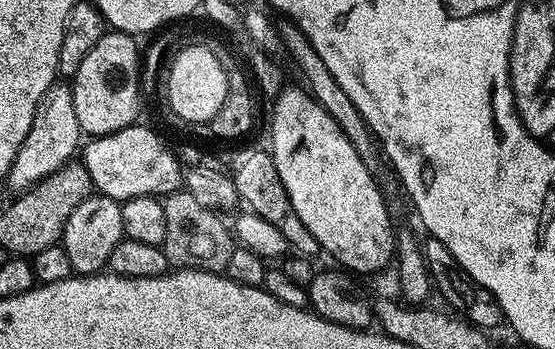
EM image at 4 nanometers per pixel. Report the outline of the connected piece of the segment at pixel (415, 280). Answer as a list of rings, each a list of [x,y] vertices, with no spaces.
[[[291,21],[281,22],[278,27],[278,34],[283,46],[285,48],[288,46],[289,53],[292,54],[293,59],[300,66],[301,73],[308,81],[309,87],[307,86],[307,88],[310,90],[312,97],[323,105],[326,113],[330,113],[330,117],[334,117],[334,121],[338,121],[342,133],[346,133],[346,137],[354,145],[358,157],[362,157],[366,169],[374,177],[376,184],[380,186],[380,192],[384,198],[384,204],[388,206],[388,215],[392,219],[396,237],[394,268],[396,267],[396,283],[400,286],[401,297],[399,296],[399,298],[408,305],[427,304],[424,302],[427,301],[428,294],[433,294],[434,291],[432,274],[428,271],[428,266],[424,260],[424,248],[421,240],[419,238],[416,240],[416,235],[412,232],[411,225],[408,224],[408,215],[404,212],[406,192],[400,186],[400,179],[396,176],[395,169],[388,162],[376,136],[366,125],[362,113],[358,113],[358,109],[354,109],[354,101],[350,101],[350,97],[346,97],[342,85],[338,85],[338,81],[334,81],[334,77],[330,77],[330,69],[326,69],[326,65],[322,65],[322,57],[318,57],[318,53],[314,53],[314,47],[310,45],[308,38]]]

